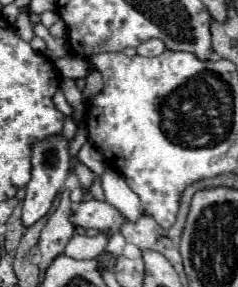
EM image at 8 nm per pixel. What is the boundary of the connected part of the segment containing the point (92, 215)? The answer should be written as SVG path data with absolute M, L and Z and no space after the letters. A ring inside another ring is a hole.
M83 200L73 216L71 216L71 222L75 226L81 226L85 230L89 228L95 228L99 232L105 232L107 236L115 234L121 230L121 226L127 222L125 216L115 208L111 206L109 202L101 202L101 200Z

